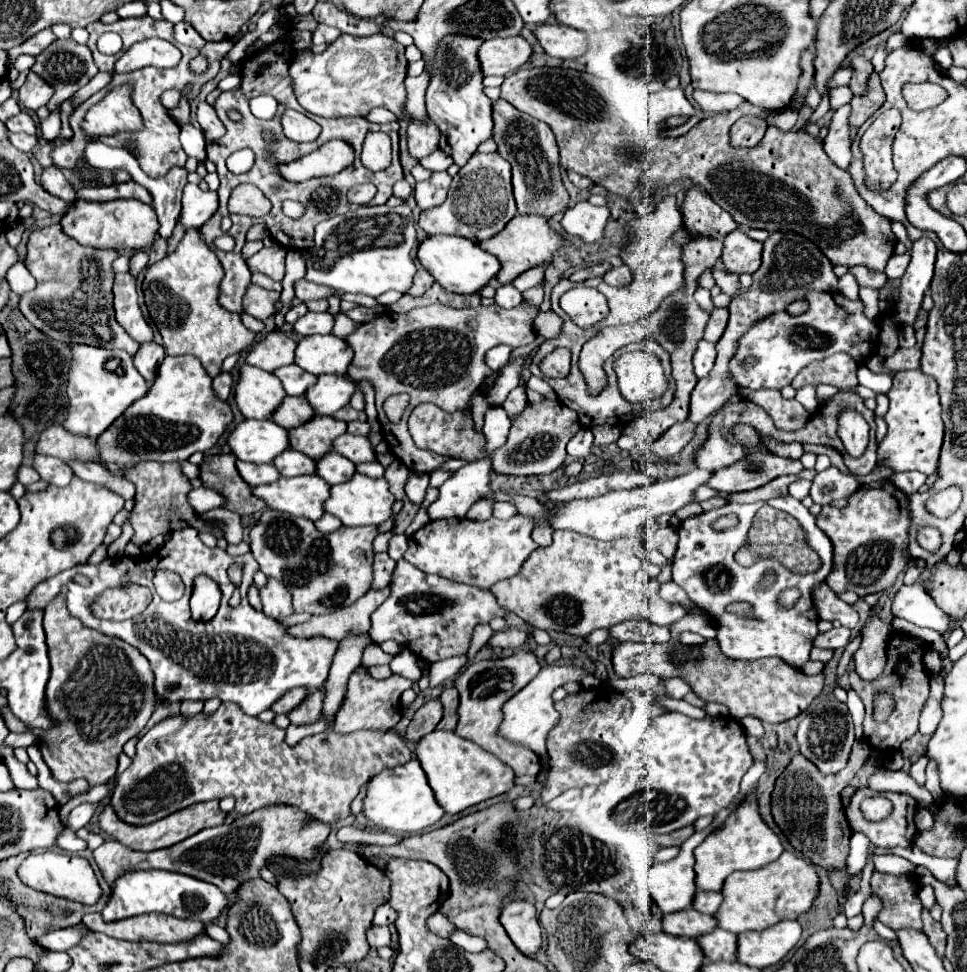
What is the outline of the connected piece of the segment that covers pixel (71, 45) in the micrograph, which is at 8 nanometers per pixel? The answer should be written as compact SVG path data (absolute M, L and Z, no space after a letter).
M68 38L68 40L56 40L54 44L50 44L50 48L46 48L42 54L38 54L36 64L32 66L32 72L36 72L40 78L44 78L54 88L54 96L48 102L48 108L52 112L52 110L56 110L56 106L60 102L68 100L76 90L80 90L84 84L88 84L98 74L98 68L92 60L92 52L88 50L88 46L82 46L82 44L74 42L72 38Z

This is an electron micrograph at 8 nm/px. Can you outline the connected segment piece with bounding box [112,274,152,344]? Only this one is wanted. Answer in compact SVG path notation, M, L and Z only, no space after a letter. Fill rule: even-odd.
M116 274L114 278L114 312L118 324L138 342L150 342L152 340L152 328L144 320L140 306L138 306L138 296L136 296L136 284L130 274Z

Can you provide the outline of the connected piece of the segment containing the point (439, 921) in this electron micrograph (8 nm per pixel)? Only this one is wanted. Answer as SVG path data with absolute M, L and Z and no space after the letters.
M436 912L432 914L428 920L426 920L426 926L432 934L440 936L440 938L448 938L454 930L454 924L450 924L450 920L446 916L442 916L442 912Z

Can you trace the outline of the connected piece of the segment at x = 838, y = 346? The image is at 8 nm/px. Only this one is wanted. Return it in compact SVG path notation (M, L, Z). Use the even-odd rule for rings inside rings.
M808 292L806 294L808 310L802 316L790 316L786 312L772 314L760 320L754 328L750 328L740 344L736 356L730 360L730 374L738 382L738 386L748 386L752 390L760 388L784 388L794 376L806 368L810 362L824 360L832 354L844 352L856 364L864 364L872 354L866 354L874 342L874 352L878 348L880 320L870 320L864 314L862 300L850 300L838 292ZM746 358L754 358L758 362L744 364Z

